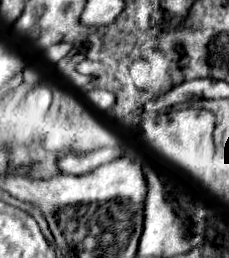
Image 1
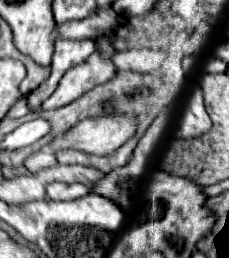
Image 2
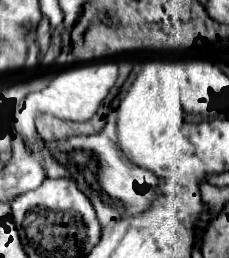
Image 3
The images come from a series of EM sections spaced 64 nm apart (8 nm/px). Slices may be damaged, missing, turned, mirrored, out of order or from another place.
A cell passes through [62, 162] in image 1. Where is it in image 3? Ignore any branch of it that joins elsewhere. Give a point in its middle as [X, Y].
[21, 176]

